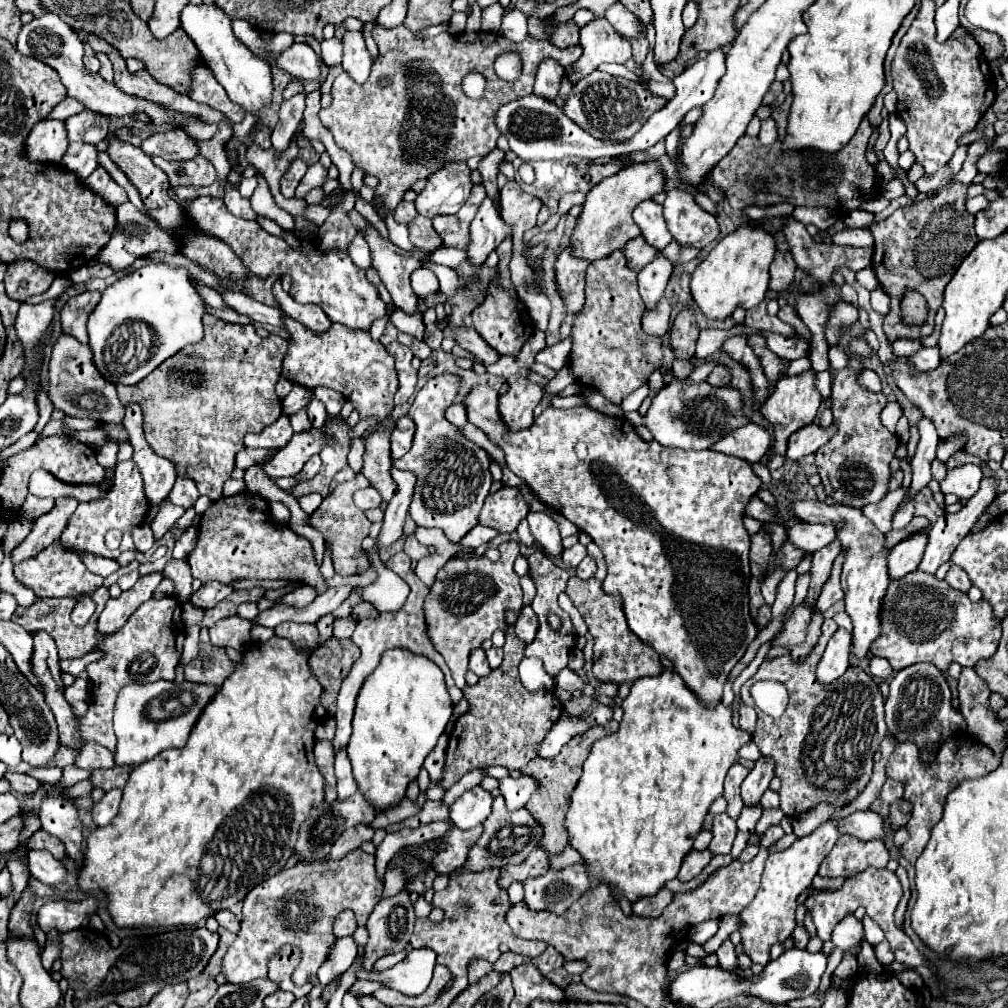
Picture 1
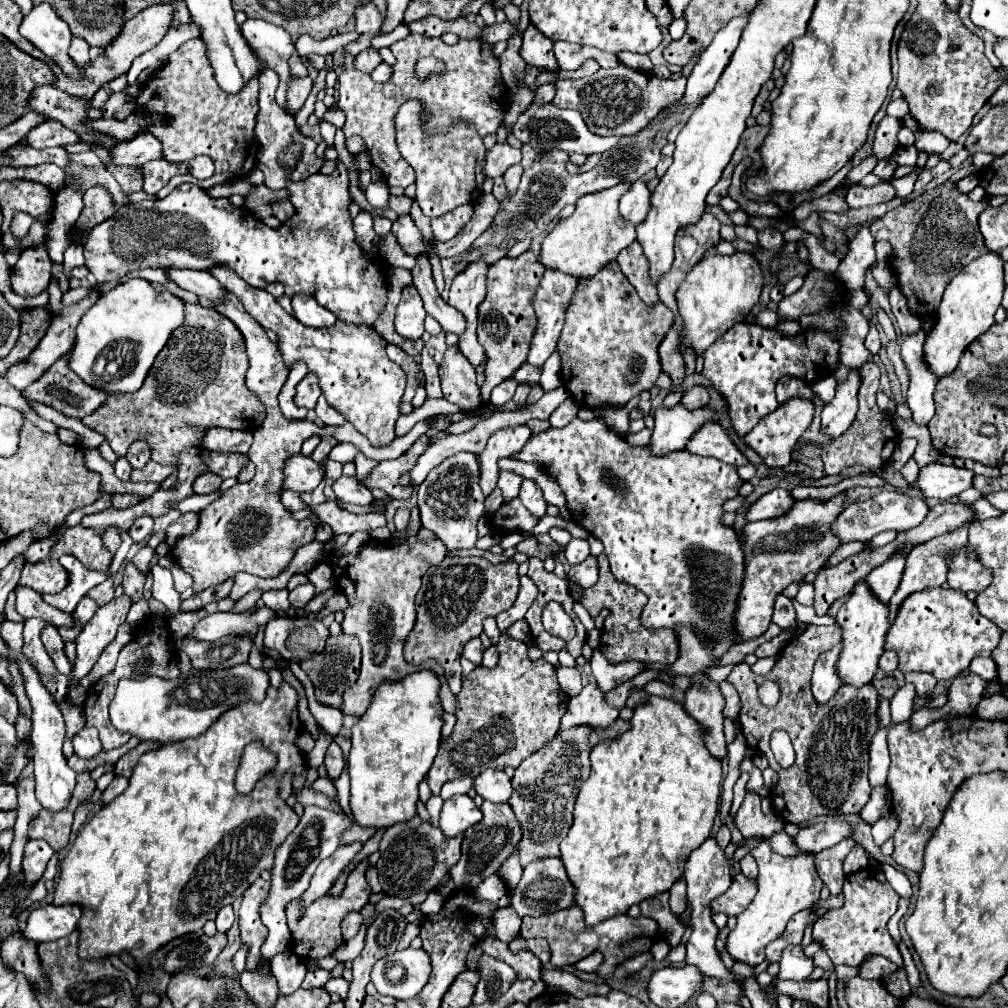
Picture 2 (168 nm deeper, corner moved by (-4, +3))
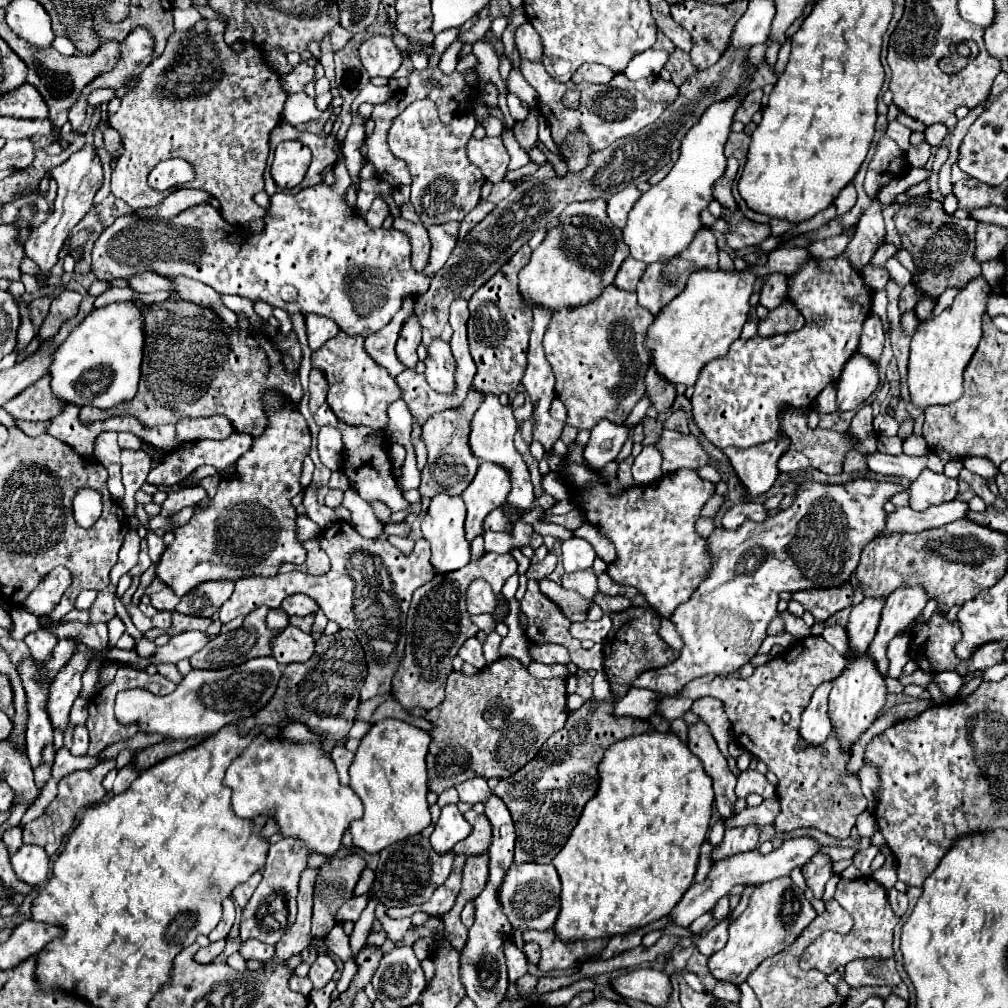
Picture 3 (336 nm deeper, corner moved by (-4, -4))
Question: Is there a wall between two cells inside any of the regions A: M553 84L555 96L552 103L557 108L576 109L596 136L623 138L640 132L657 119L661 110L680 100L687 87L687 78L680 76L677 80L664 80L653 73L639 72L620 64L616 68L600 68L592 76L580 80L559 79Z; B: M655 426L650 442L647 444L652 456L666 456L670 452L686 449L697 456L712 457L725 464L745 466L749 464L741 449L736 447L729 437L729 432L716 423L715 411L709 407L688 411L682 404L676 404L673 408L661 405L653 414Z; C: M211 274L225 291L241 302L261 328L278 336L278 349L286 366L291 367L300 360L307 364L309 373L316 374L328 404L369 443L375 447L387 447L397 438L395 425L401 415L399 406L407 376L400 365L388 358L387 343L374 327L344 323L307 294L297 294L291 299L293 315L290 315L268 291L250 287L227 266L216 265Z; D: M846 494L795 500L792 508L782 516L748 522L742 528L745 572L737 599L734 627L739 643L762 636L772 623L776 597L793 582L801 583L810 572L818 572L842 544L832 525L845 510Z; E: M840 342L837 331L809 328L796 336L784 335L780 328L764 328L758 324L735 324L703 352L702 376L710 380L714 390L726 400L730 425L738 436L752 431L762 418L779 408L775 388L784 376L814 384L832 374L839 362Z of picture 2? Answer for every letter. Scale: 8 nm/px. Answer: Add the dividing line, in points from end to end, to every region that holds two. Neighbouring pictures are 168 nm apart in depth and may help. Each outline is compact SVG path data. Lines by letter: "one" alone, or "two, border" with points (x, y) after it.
A: one
B: two, border (715, 420), (705, 422), (690, 437), (685, 448)
C: two, border (293, 315), (302, 323), (311, 327), (329, 327), (339, 319)
D: one
E: one

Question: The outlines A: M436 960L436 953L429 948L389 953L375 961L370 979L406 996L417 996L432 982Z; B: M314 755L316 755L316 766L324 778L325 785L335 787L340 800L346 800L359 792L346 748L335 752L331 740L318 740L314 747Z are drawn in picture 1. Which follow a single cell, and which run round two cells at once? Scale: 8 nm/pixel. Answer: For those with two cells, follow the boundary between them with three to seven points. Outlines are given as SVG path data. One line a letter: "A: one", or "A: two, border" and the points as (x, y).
A: two, border (406, 953), (403, 959), (386, 970), (373, 973)
B: two, border (335, 752), (334, 770), (335, 787)

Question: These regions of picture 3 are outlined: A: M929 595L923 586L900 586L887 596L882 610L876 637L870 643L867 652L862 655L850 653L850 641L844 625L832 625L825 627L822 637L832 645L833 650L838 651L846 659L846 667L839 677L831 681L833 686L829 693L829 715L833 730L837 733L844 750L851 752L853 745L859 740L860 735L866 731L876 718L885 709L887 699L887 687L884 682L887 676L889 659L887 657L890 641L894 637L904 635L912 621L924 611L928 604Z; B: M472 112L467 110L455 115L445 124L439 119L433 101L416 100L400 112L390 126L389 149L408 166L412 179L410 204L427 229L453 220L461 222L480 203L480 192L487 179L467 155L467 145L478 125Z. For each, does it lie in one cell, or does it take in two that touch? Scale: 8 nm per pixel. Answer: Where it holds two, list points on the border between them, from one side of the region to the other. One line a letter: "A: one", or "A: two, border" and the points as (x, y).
A: two, border (866, 652), (875, 661), (879, 671), (884, 676)
B: one

